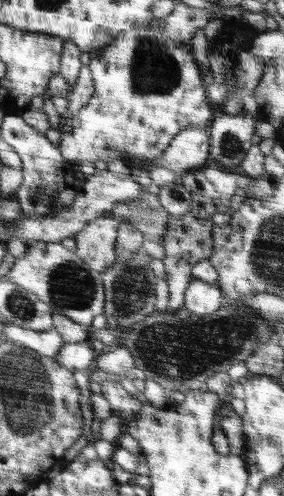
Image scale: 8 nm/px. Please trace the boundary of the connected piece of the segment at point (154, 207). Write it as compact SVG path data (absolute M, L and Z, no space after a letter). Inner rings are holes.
M150 193L142 199L114 204L110 214L120 223L132 224L144 238L159 244L166 237L172 218L162 207L157 196Z

